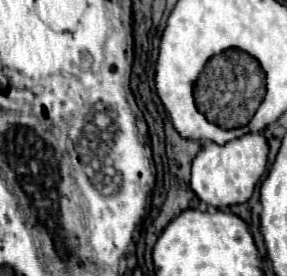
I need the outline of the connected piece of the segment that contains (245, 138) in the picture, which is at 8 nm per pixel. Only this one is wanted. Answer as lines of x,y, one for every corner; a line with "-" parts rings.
246,133
224,145
208,143
200,149
200,153
192,161
190,185
204,205
230,207
236,203
244,203
252,197
256,183
260,181
262,173
266,171
268,153
270,153
268,141
262,133

